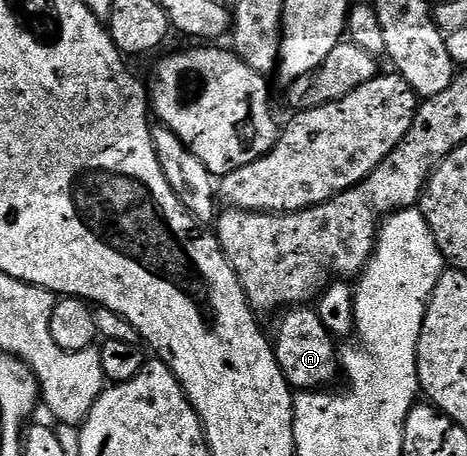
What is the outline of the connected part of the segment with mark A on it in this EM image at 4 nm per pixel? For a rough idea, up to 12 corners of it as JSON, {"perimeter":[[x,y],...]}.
{"perimeter":[[287,309],[275,360],[296,392],[341,371],[336,340],[315,309]]}

